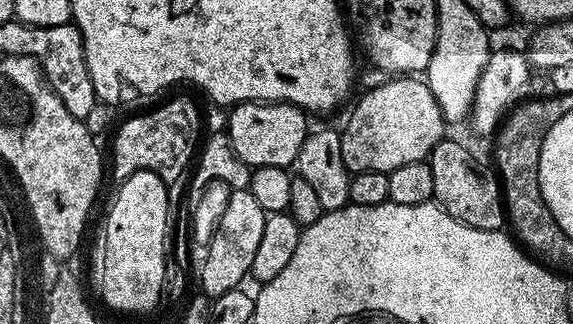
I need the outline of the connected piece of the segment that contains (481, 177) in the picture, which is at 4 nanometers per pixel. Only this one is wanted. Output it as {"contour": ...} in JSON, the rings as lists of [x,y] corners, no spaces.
{"contour":[[[444,137],[431,151],[429,162],[433,169],[434,202],[444,207],[457,221],[473,229],[498,231],[504,226],[505,195],[499,192],[500,180],[496,172],[491,167],[487,168],[465,144]]]}

